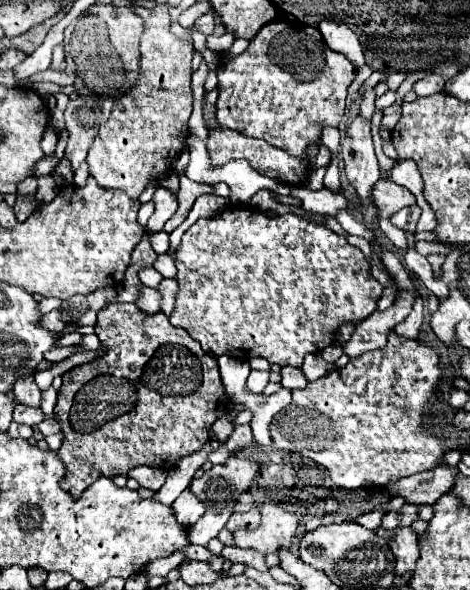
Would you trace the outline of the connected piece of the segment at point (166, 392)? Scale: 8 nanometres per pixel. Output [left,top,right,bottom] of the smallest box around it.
[55,303,229,499]

